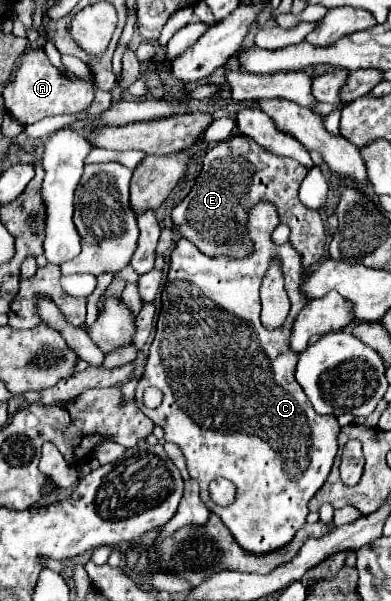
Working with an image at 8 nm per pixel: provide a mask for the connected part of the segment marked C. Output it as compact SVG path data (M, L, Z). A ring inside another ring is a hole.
M260 202L256 204L256 208L252 208L250 212L250 218L248 218L248 236L252 238L254 242L254 254L252 256L246 256L244 260L228 260L228 258L208 258L204 256L192 242L180 238L176 242L176 246L172 248L172 254L170 254L170 270L168 270L168 278L166 278L166 286L162 290L162 310L160 310L160 318L158 318L158 324L156 324L156 336L154 336L154 342L150 346L150 356L148 356L148 362L146 362L146 368L144 368L144 376L140 378L138 382L138 388L136 388L136 404L138 408L150 418L154 420L158 426L164 428L164 440L166 442L176 442L184 456L186 456L186 462L188 462L188 472L192 478L196 478L202 486L200 490L200 496L204 500L204 504L210 508L210 512L218 514L222 518L222 522L226 524L226 528L232 532L232 536L238 540L238 544L242 548L248 548L248 552L272 552L272 548L280 548L284 544L288 544L288 540L292 540L292 536L296 534L296 530L306 522L306 516L308 516L308 500L320 490L320 486L324 484L324 480L328 478L328 472L332 468L332 462L334 462L334 454L338 450L338 434L340 434L340 426L336 422L336 416L320 416L318 412L314 412L312 404L308 404L308 398L304 396L304 390L300 388L300 384L296 384L296 378L292 376L294 368L296 368L296 352L292 352L288 348L288 332L290 332L290 326L292 326L292 320L296 318L296 312L300 312L300 308L308 302L304 300L304 296L300 296L300 284L302 284L302 264L300 264L300 256L298 252L290 246L290 242L282 244L282 246L276 246L272 240L270 240L270 234L272 230L278 226L278 216L276 216L276 208L272 208L272 204L268 202ZM272 262L280 262L282 268L284 268L284 288L286 288L286 294L290 298L290 312L284 320L282 326L274 328L274 330L268 330L262 326L260 322L260 294L258 294L258 288L262 284L262 278L266 274L266 270L270 268ZM146 386L156 386L164 392L164 402L156 408L156 410L150 410L144 406L142 402L142 392ZM216 478L228 478L230 482L234 482L236 486L236 498L234 498L234 504L230 506L216 506L212 500L210 500L210 494L208 494L208 482L216 480Z

